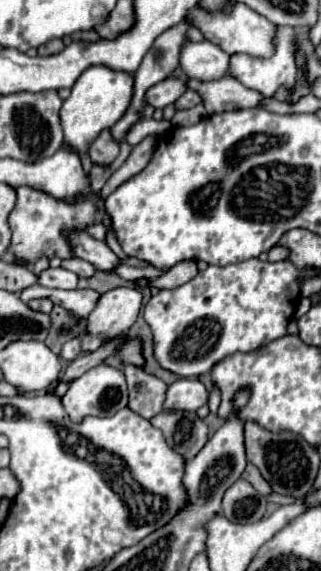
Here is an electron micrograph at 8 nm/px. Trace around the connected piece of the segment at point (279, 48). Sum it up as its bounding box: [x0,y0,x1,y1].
[231,26,297,98]

